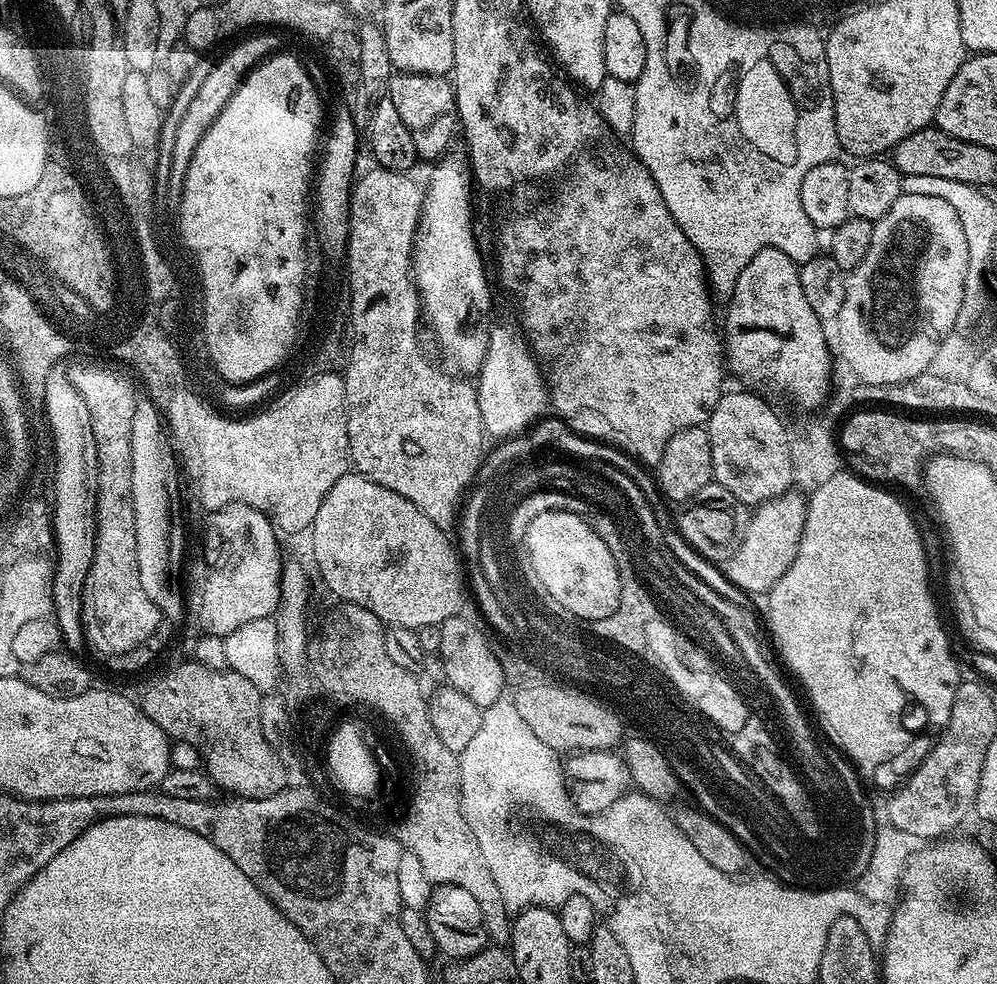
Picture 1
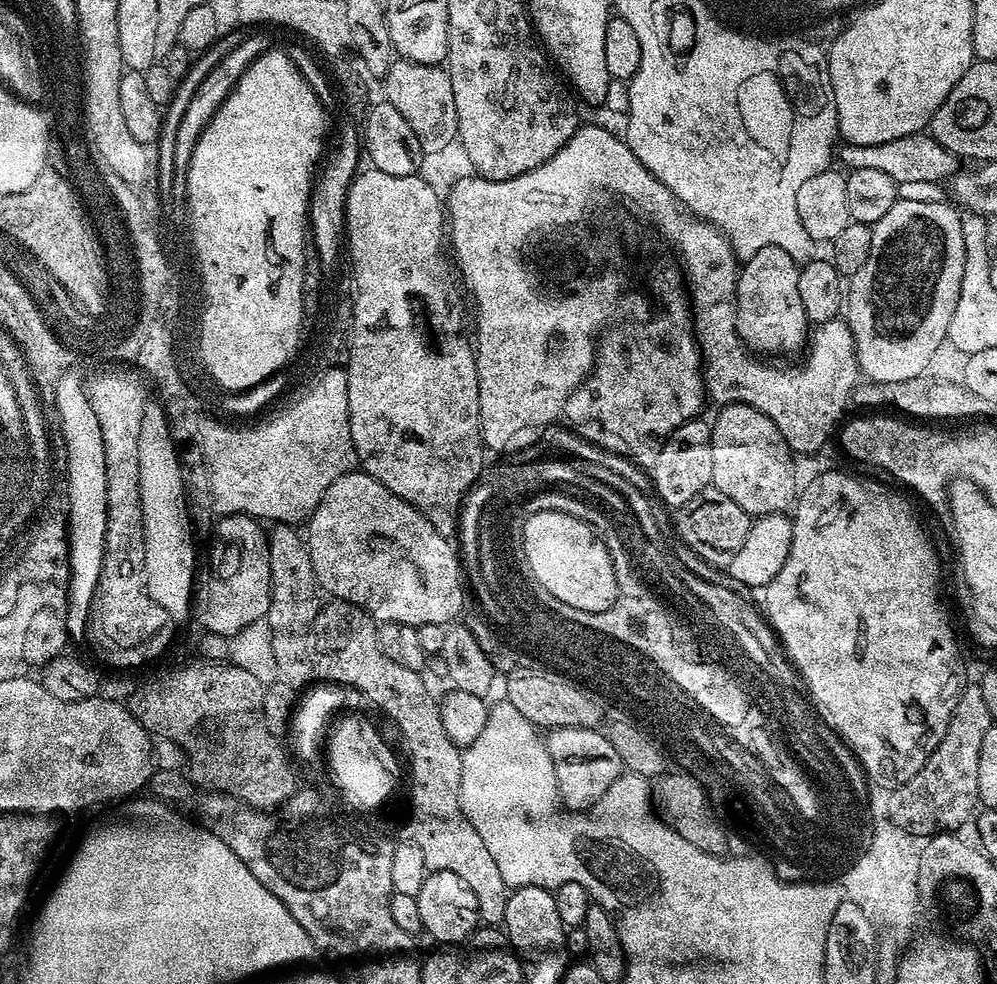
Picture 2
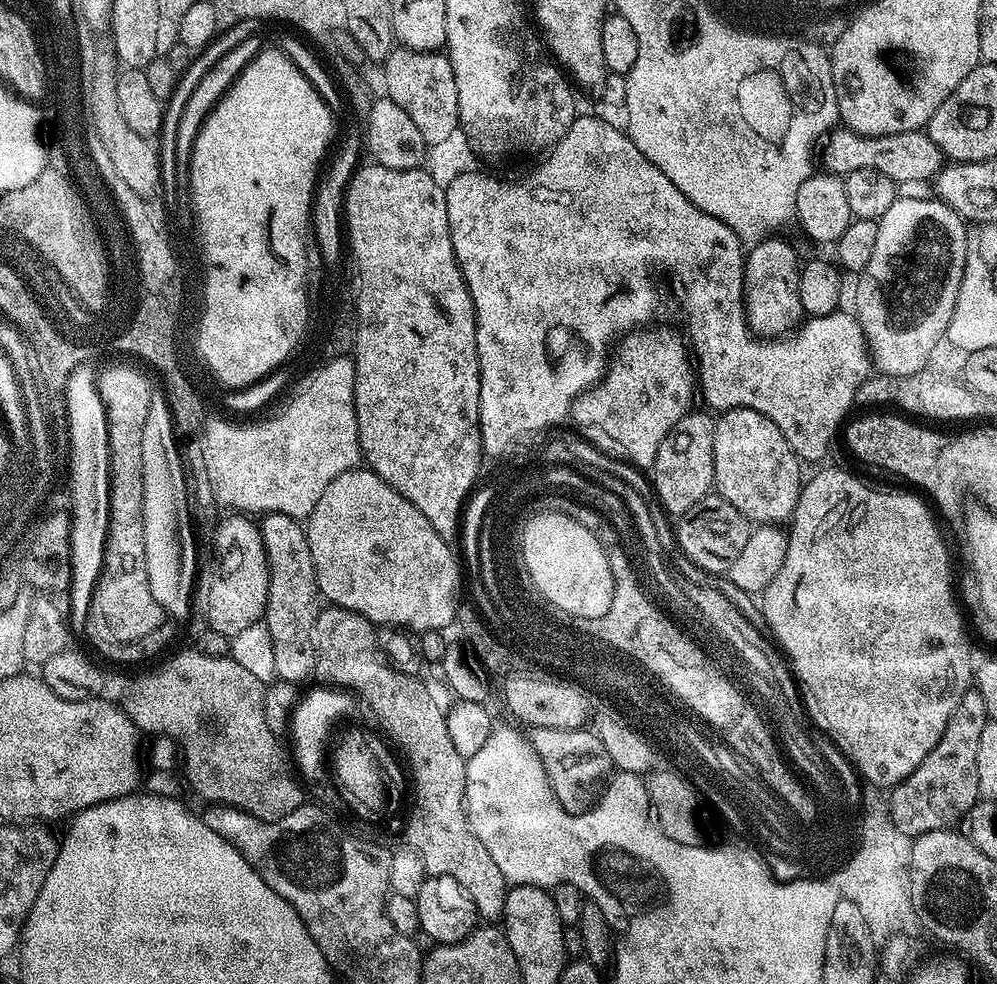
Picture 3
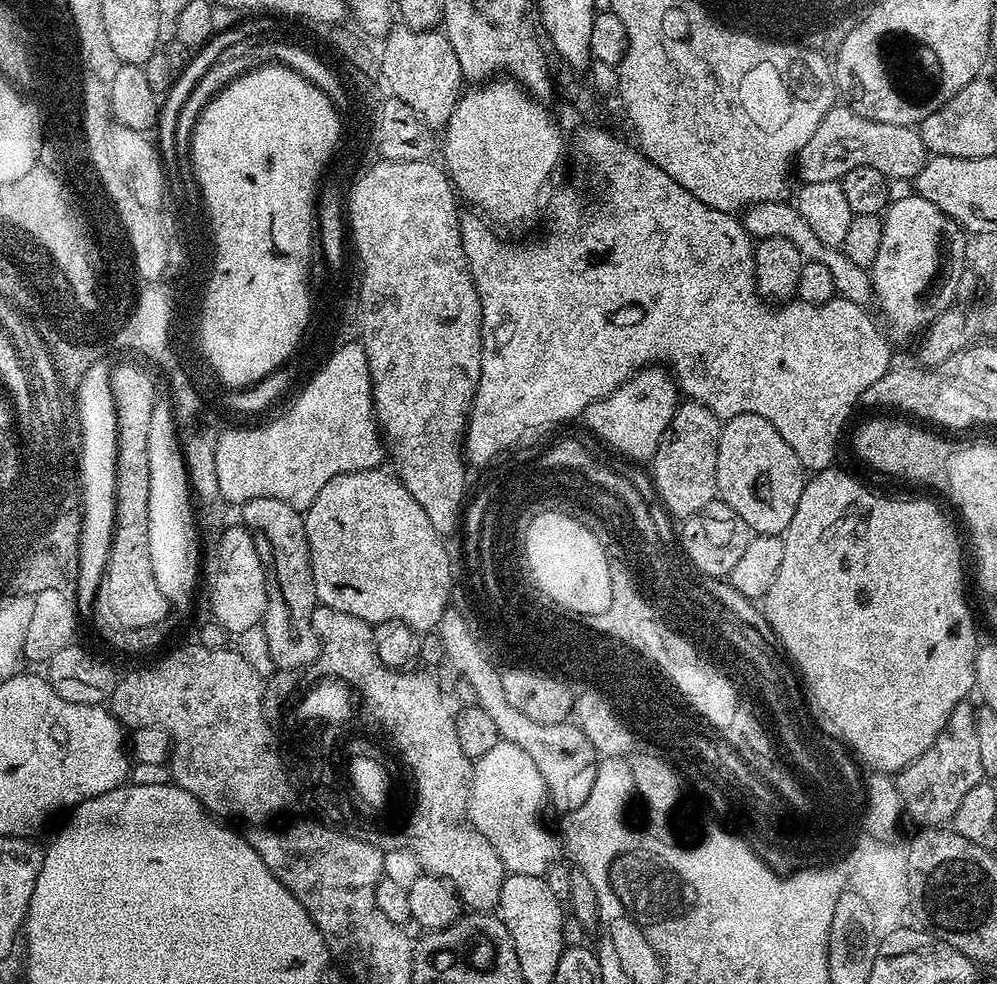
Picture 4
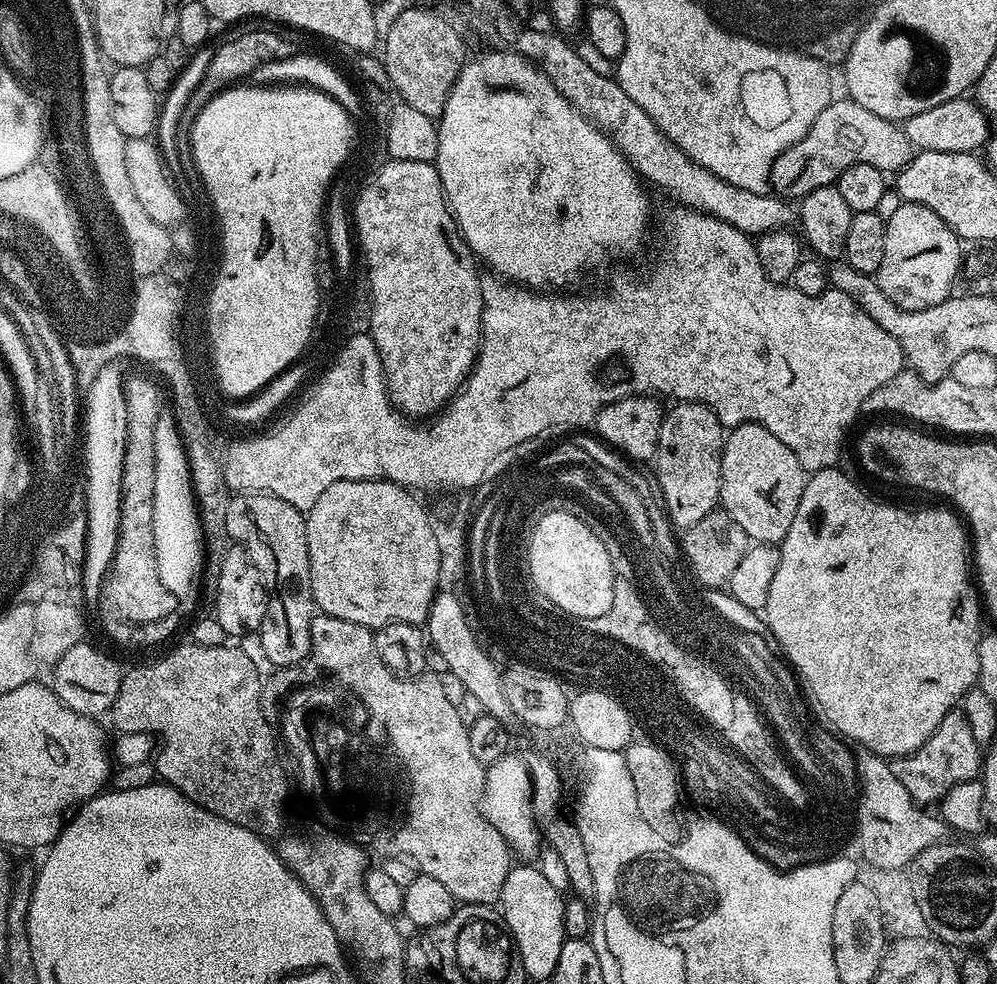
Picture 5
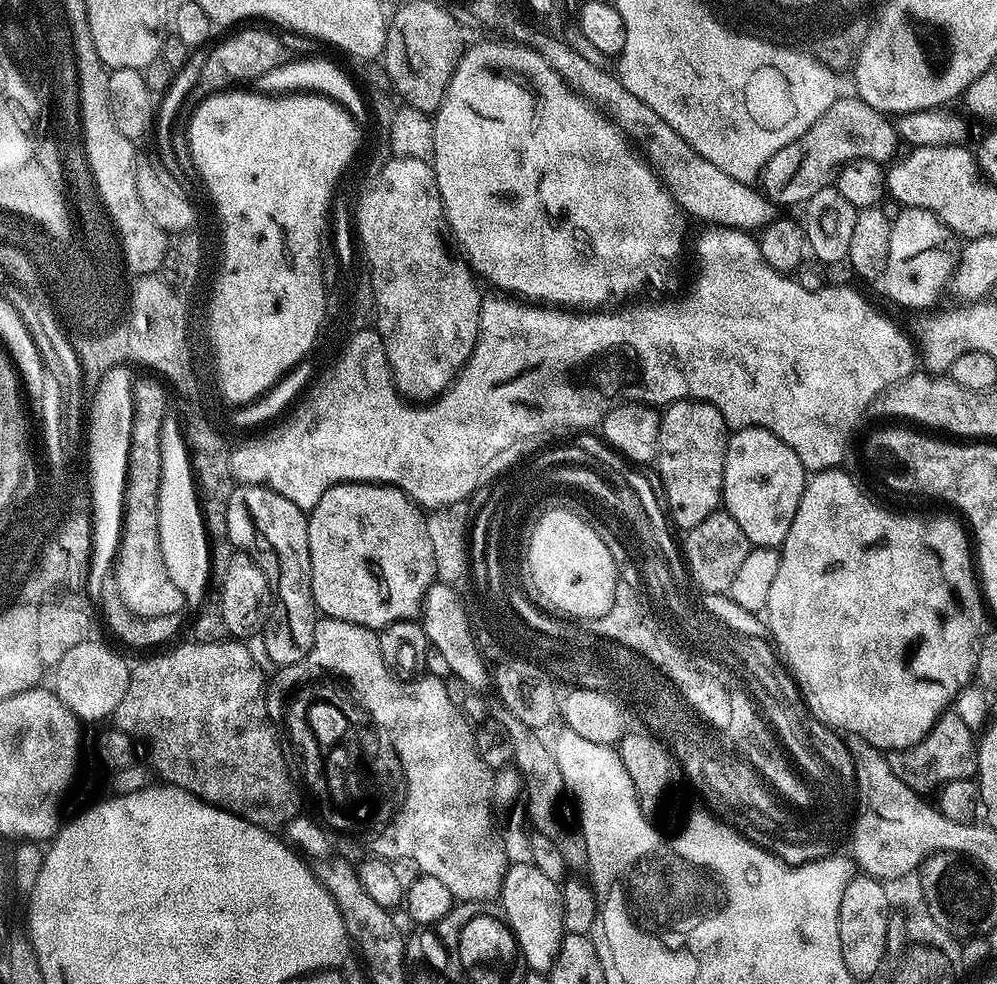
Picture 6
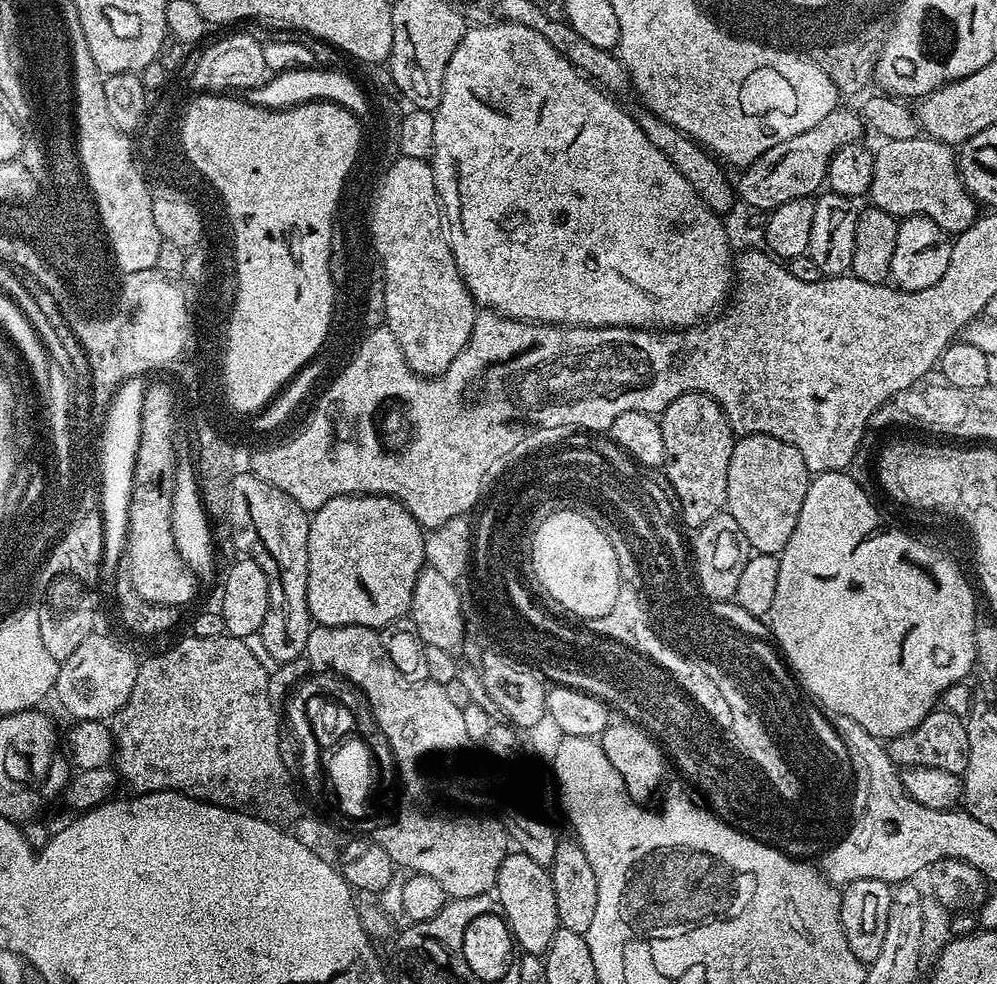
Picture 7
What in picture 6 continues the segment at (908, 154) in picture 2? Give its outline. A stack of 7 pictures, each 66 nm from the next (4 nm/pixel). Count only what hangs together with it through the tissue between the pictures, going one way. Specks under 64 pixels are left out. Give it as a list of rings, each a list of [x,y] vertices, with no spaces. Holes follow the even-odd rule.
[[[844,100],[835,103],[794,142],[782,146],[760,172],[759,187],[773,205],[808,203],[818,190],[829,187],[835,181],[841,164],[858,158],[870,158],[888,162],[897,155],[898,137],[893,121],[885,113],[876,112],[868,103]]]

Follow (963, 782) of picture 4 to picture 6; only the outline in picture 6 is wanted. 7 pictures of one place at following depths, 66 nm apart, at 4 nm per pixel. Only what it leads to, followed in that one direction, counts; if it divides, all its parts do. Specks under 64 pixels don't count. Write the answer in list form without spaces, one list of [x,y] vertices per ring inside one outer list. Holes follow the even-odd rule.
[[[954,710],[943,712],[934,722],[934,726],[914,746],[892,750],[887,753],[890,770],[906,782],[913,790],[921,794],[937,789],[941,784],[955,780],[970,780],[975,777],[978,758],[976,757],[977,733]]]

